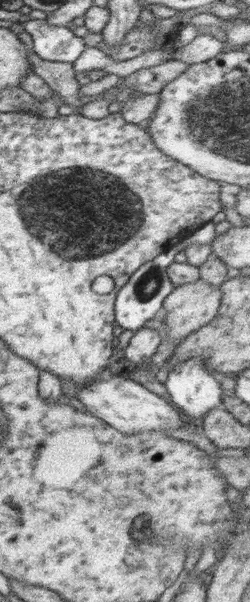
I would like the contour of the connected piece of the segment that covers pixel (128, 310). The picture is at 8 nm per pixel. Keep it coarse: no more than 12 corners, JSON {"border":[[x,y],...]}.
{"border":[[210,221],[145,262],[115,298],[115,322],[136,332],[175,289],[167,268],[190,245],[211,245]]}

